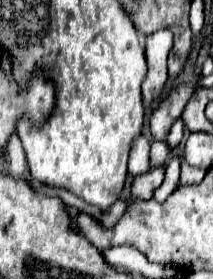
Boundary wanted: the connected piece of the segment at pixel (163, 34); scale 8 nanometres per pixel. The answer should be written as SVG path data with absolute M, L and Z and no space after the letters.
M157 30L145 38L147 76L141 86L145 106L149 106L153 100L159 98L167 82L167 56L171 46L173 46L173 34L169 34L169 30Z

